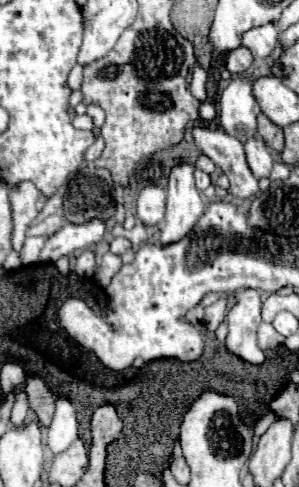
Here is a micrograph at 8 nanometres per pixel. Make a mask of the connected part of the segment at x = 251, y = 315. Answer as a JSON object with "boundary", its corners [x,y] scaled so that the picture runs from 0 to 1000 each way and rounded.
{"boundary":[[[803,595],[789,604],[789,628],[763,641],[763,690],[756,715],[829,747],[876,747],[890,739],[876,715],[863,710],[856,678],[876,661],[870,653],[876,604],[863,595]]]}

